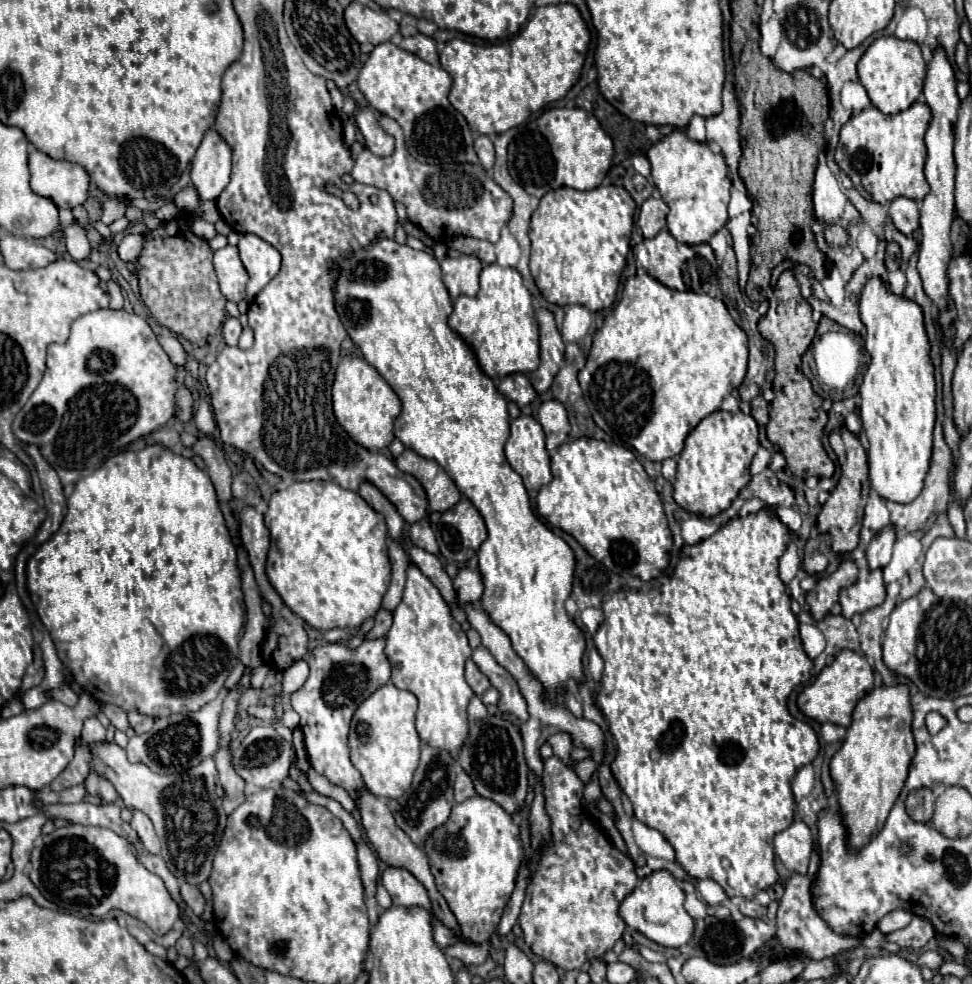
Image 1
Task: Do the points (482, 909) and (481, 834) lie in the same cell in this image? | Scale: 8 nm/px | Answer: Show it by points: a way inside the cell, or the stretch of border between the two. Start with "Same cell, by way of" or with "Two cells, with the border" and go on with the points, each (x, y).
Same cell, by way of (487, 872)

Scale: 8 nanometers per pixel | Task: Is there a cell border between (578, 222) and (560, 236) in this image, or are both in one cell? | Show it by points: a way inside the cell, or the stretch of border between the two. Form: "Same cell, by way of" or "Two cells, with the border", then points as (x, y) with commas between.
Same cell, by way of (558, 231)

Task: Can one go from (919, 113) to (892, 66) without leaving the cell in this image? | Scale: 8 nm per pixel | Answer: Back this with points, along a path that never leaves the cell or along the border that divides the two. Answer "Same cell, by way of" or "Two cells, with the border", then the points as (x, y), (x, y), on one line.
Two cells, with the border (872, 107), (877, 108), (884, 114), (892, 115), (908, 110), (912, 104), (918, 101)

